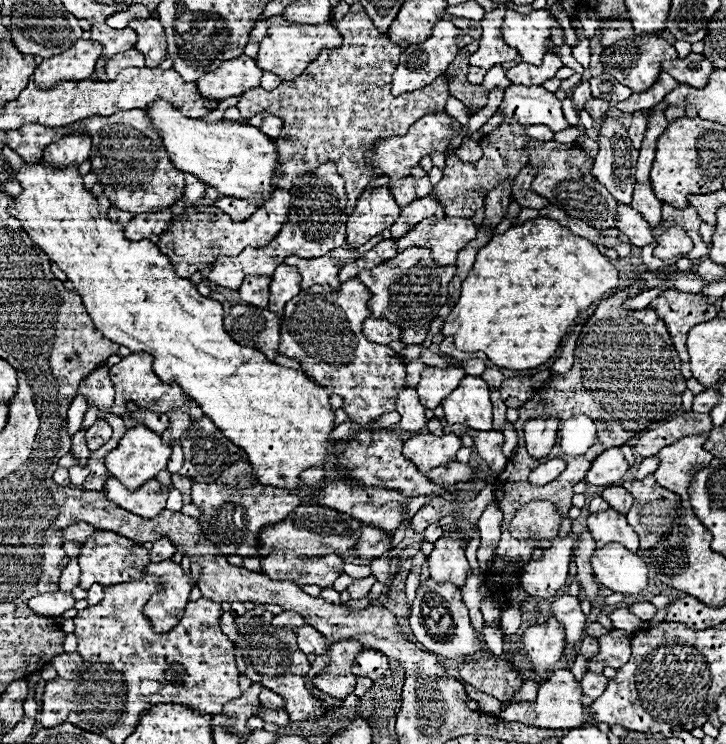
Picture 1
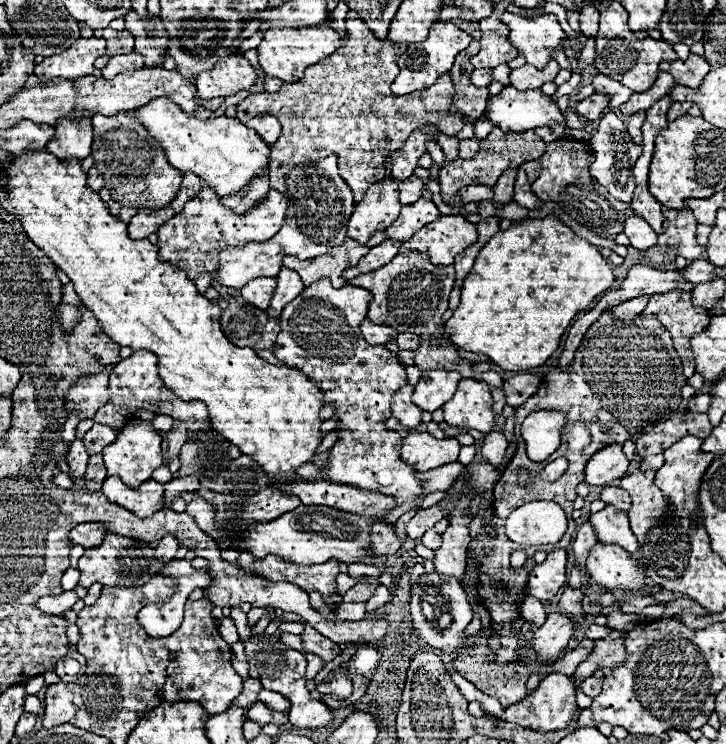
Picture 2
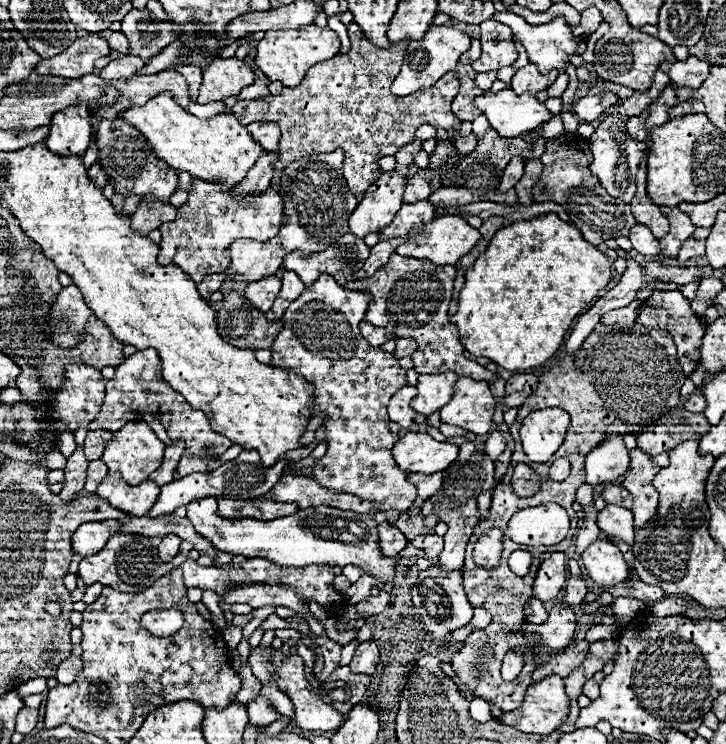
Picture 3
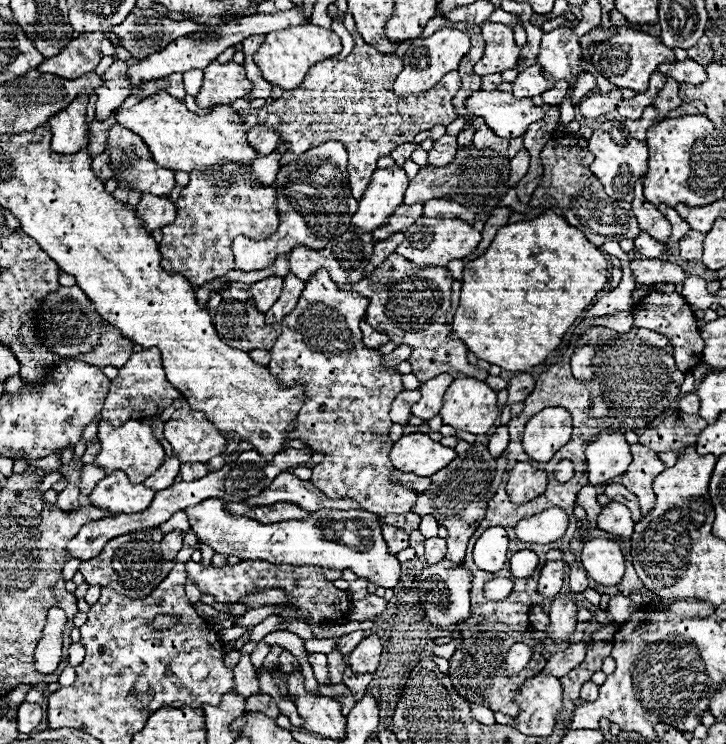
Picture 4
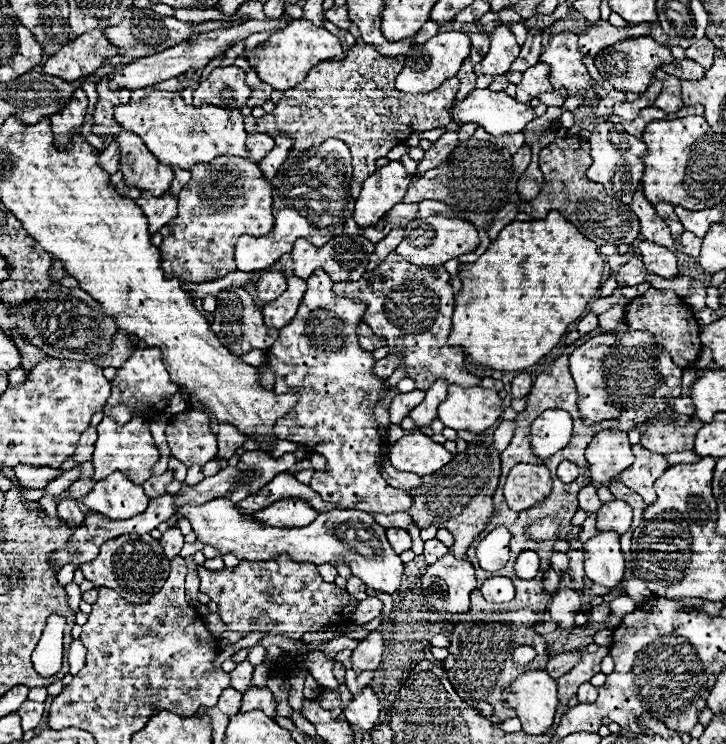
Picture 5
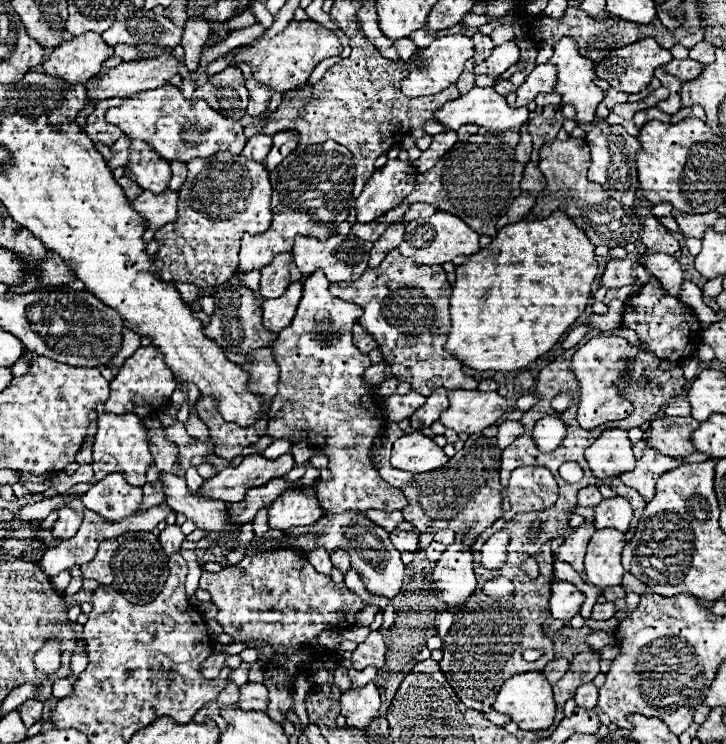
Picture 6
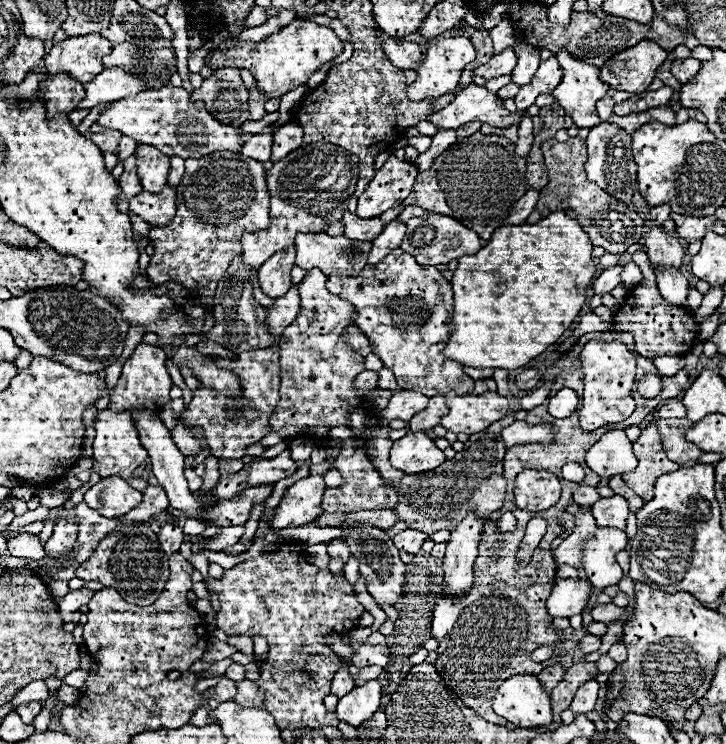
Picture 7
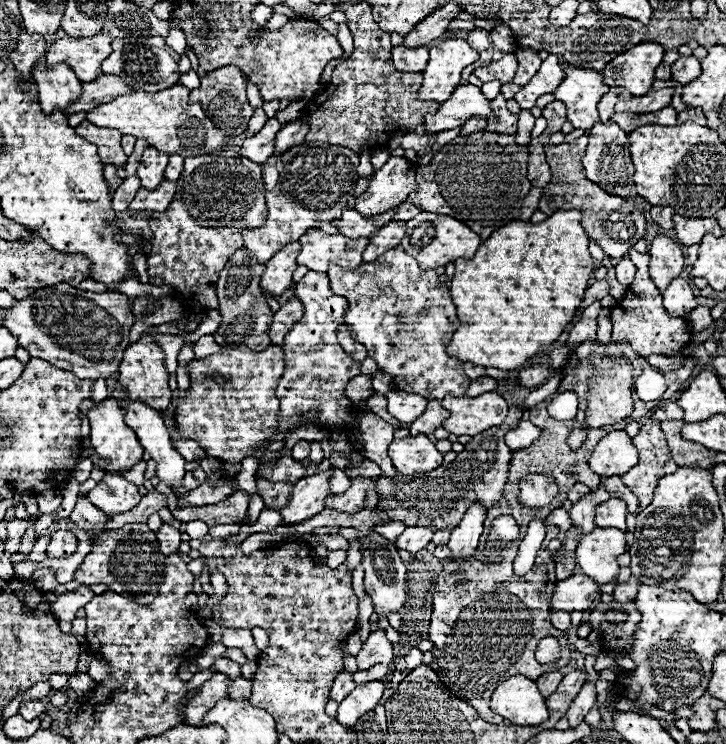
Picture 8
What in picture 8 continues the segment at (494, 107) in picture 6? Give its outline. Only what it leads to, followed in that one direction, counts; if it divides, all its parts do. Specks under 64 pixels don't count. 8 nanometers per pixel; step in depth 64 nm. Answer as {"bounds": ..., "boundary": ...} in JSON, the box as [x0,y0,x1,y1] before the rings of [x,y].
{"bounds":[424,84,494,134],"boundary":[[[460,84],[452,92],[452,96],[440,104],[438,112],[434,116],[424,118],[424,126],[428,134],[436,134],[442,130],[452,130],[462,126],[466,120],[472,116],[484,116],[484,118],[494,118],[490,100],[484,98],[478,86],[472,84]]]}

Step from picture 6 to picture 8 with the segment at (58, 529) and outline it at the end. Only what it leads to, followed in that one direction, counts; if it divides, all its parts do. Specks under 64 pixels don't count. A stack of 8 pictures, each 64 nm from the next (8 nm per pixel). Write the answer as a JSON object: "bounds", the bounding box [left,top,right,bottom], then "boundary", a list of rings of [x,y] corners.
{"bounds":[46,530,78,558],"boundary":[[[56,530],[50,536],[46,556],[48,558],[68,558],[76,552],[76,546],[78,546],[78,540],[70,530]]]}

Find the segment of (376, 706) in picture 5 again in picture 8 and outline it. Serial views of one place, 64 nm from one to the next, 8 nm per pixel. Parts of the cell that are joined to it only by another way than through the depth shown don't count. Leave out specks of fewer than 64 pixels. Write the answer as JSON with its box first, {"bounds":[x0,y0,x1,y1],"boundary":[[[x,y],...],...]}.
{"bounds":[336,680,384,726],"boundary":[[[372,680],[372,682],[366,682],[366,684],[360,684],[356,686],[342,702],[340,702],[340,708],[338,708],[338,716],[336,720],[344,726],[354,726],[356,720],[374,710],[374,706],[378,704],[378,700],[382,698],[382,692],[384,692],[384,684],[380,680]]]}

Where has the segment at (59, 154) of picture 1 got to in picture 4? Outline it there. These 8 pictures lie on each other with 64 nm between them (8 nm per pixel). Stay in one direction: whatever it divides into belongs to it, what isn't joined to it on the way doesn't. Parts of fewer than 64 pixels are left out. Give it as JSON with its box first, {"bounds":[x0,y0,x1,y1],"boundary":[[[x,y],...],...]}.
{"bounds":[52,94,88,154],"boundary":[[[78,94],[76,100],[62,112],[52,116],[52,150],[58,154],[74,154],[88,144],[86,138],[86,104],[88,94]]]}

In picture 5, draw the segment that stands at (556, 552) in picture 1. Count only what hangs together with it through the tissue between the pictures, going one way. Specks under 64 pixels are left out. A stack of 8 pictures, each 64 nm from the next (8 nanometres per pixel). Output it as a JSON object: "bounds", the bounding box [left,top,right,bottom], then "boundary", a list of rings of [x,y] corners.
{"bounds":[544,568,562,594],"boundary":[[[550,568],[550,570],[544,574],[544,588],[546,588],[546,592],[548,592],[548,594],[554,594],[556,588],[560,586],[560,580],[562,580],[562,578]]]}

